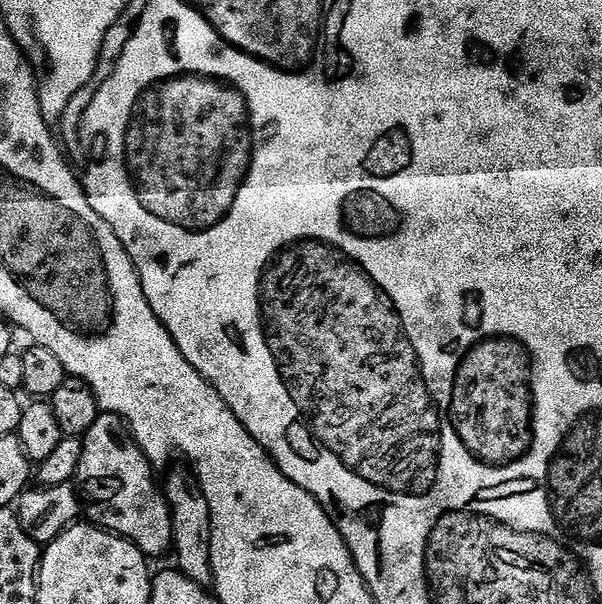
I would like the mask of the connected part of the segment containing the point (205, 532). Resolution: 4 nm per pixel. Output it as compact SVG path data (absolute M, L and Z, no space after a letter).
M191 467L176 468L168 476L168 485L162 491L168 498L168 509L172 511L172 542L178 570L195 584L205 586L213 583L212 575L212 511L204 489Z

